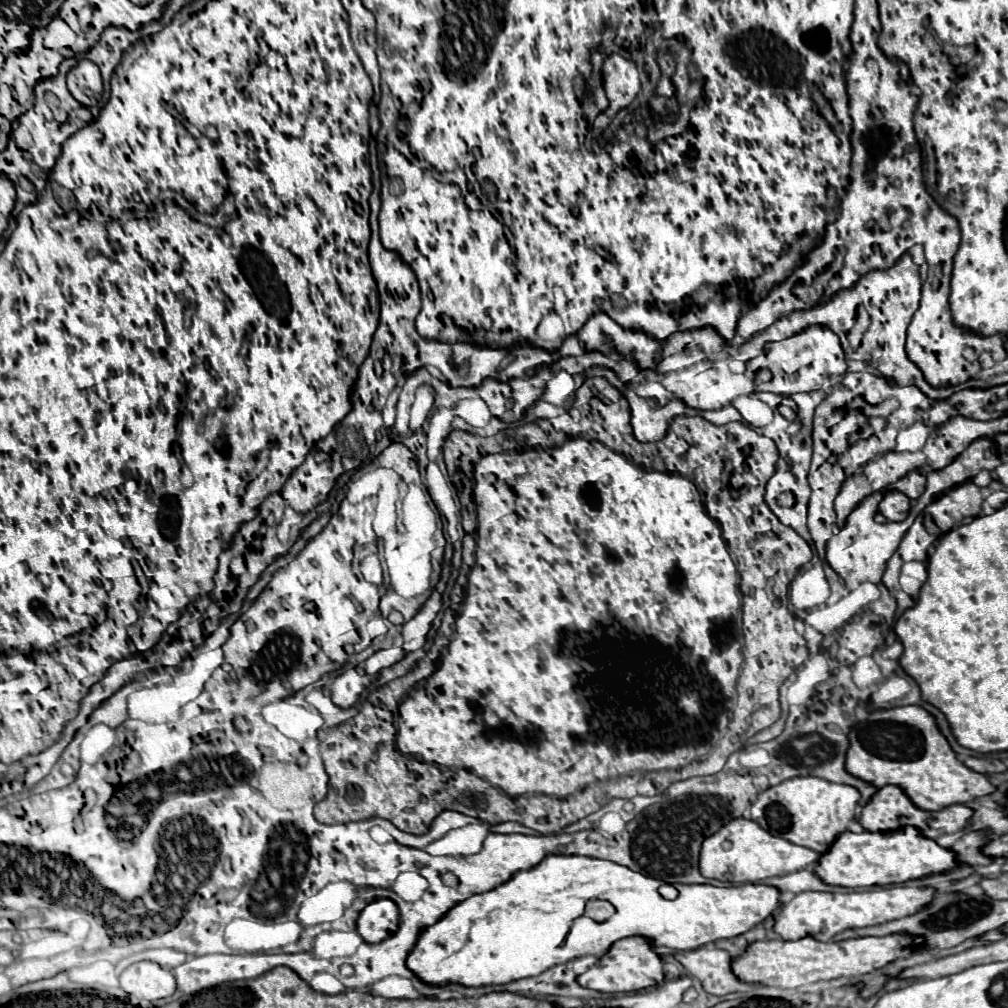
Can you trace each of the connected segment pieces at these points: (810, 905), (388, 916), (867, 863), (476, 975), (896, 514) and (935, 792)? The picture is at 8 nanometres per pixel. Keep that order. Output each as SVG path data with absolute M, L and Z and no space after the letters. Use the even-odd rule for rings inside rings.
M892 886L882 890L866 890L866 892L800 892L788 904L780 908L774 918L774 932L784 940L798 940L804 936L814 936L820 942L830 942L836 934L848 928L860 926L874 926L884 924L896 918L904 918L906 914L918 912L922 906L930 902L934 896L932 888L906 888L906 886Z
M380 898L370 902L358 918L358 934L366 942L382 942L390 938L398 930L398 906L388 900Z
M904 826L894 832L842 832L820 856L814 874L832 886L868 888L902 884L928 874L948 872L956 864L952 850L940 848L934 840L924 838L914 826Z
M548 854L538 866L530 870L520 870L512 874L508 882L496 886L490 892L474 894L456 906L452 906L436 924L424 928L418 934L416 946L406 958L408 970L414 972L424 984L430 986L488 986L488 984L506 984L528 976L538 976L544 970L570 962L574 958L592 954L602 956L608 948L628 936L642 936L650 940L652 946L674 948L674 950L694 950L698 946L734 938L758 926L766 916L778 908L780 892L774 886L766 884L740 884L740 886L712 886L712 884L678 884L678 898L666 900L658 894L658 878L644 876L626 866L620 866L610 860L598 860L588 856L556 856ZM592 898L608 900L616 912L606 922L594 922L584 916L584 904Z
M888 490L880 502L880 512L892 522L902 522L908 516L908 508L910 498L898 490Z
M900 706L890 710L874 710L862 722L852 724L848 732L848 752L846 752L846 772L860 778L876 788L894 784L904 790L904 794L920 810L942 810L950 804L966 804L978 796L986 796L996 788L988 782L984 774L966 768L952 752L946 738L940 734L934 718L922 706Z

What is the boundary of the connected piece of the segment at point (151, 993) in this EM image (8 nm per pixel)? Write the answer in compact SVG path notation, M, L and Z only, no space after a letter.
M136 962L120 974L120 986L132 996L158 1000L174 994L176 980L170 970L160 968L156 962Z

